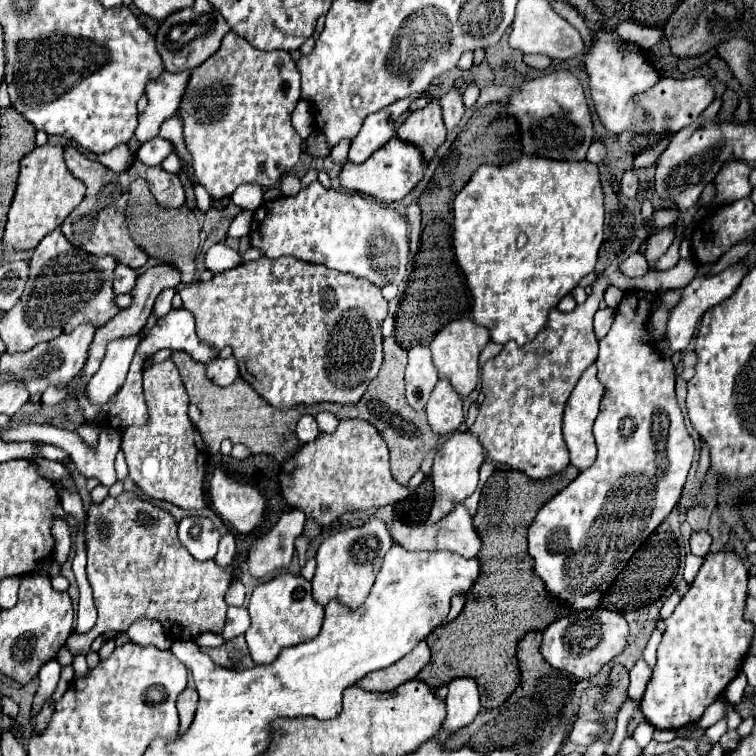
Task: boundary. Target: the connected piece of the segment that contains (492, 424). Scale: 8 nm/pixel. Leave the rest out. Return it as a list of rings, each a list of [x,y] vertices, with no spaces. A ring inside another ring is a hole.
[[[596,279],[584,305],[570,313],[552,309],[548,327],[524,347],[506,343],[504,349],[482,367],[482,393],[486,395],[470,433],[480,439],[494,461],[526,473],[530,479],[544,479],[560,473],[568,463],[568,449],[562,439],[562,413],[580,375],[598,357],[598,339],[592,329],[594,313],[604,299],[608,279]]]

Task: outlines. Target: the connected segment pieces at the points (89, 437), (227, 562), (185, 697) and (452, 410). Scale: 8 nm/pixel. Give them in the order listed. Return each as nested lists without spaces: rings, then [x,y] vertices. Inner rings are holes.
[[[82,423],[82,425],[76,427],[76,433],[80,435],[80,439],[82,439],[84,443],[88,443],[88,447],[96,447],[98,435],[100,435],[100,431],[96,431],[96,427],[90,427],[90,425]]]
[[[226,533],[226,535],[222,537],[222,541],[220,541],[220,549],[218,549],[214,561],[216,561],[222,569],[226,569],[226,567],[232,565],[234,553],[236,553],[236,537],[234,537],[232,533]]]
[[[186,687],[178,699],[176,699],[176,707],[178,707],[178,715],[180,715],[180,733],[184,733],[196,713],[196,703],[198,703],[198,693],[194,687]]]
[[[440,379],[430,395],[428,407],[426,407],[428,423],[438,435],[450,435],[458,431],[464,411],[462,411],[462,399],[454,391],[454,387],[448,383],[448,379]]]

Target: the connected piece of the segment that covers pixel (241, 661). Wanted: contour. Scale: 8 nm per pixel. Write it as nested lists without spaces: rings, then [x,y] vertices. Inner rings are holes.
[[[236,637],[232,641],[226,641],[222,647],[206,649],[206,651],[212,657],[212,661],[222,665],[222,667],[228,667],[228,669],[234,669],[234,671],[254,667],[254,661],[250,657],[250,651],[248,651],[244,637]]]

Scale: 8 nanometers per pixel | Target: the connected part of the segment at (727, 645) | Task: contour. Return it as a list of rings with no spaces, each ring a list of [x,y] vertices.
[[[718,551],[706,555],[704,565],[700,567],[688,593],[676,605],[674,613],[664,621],[666,629],[658,645],[658,661],[654,667],[654,675],[640,703],[640,709],[652,727],[680,729],[684,725],[696,723],[702,717],[704,709],[712,705],[724,693],[726,685],[740,673],[754,633],[754,625],[746,623],[742,617],[746,593],[748,593],[746,583],[748,583],[748,571],[736,553]]]

